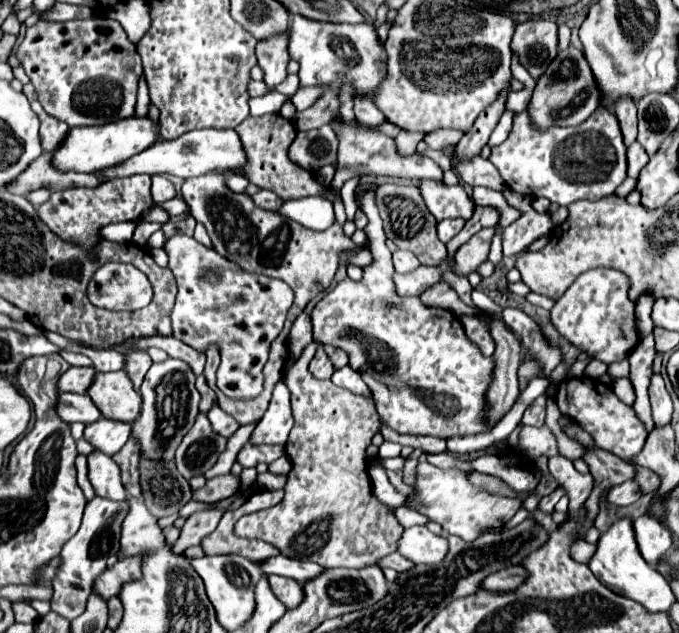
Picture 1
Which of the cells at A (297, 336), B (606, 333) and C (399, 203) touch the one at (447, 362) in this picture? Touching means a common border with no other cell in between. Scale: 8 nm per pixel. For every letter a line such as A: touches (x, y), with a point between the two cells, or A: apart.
A: touches (312, 327)
B: apart
C: touches (378, 212)

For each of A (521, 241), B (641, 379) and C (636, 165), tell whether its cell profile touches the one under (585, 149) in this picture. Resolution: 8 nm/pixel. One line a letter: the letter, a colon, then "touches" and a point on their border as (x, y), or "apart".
A: touches (518, 193)
B: apart
C: touches (626, 162)

